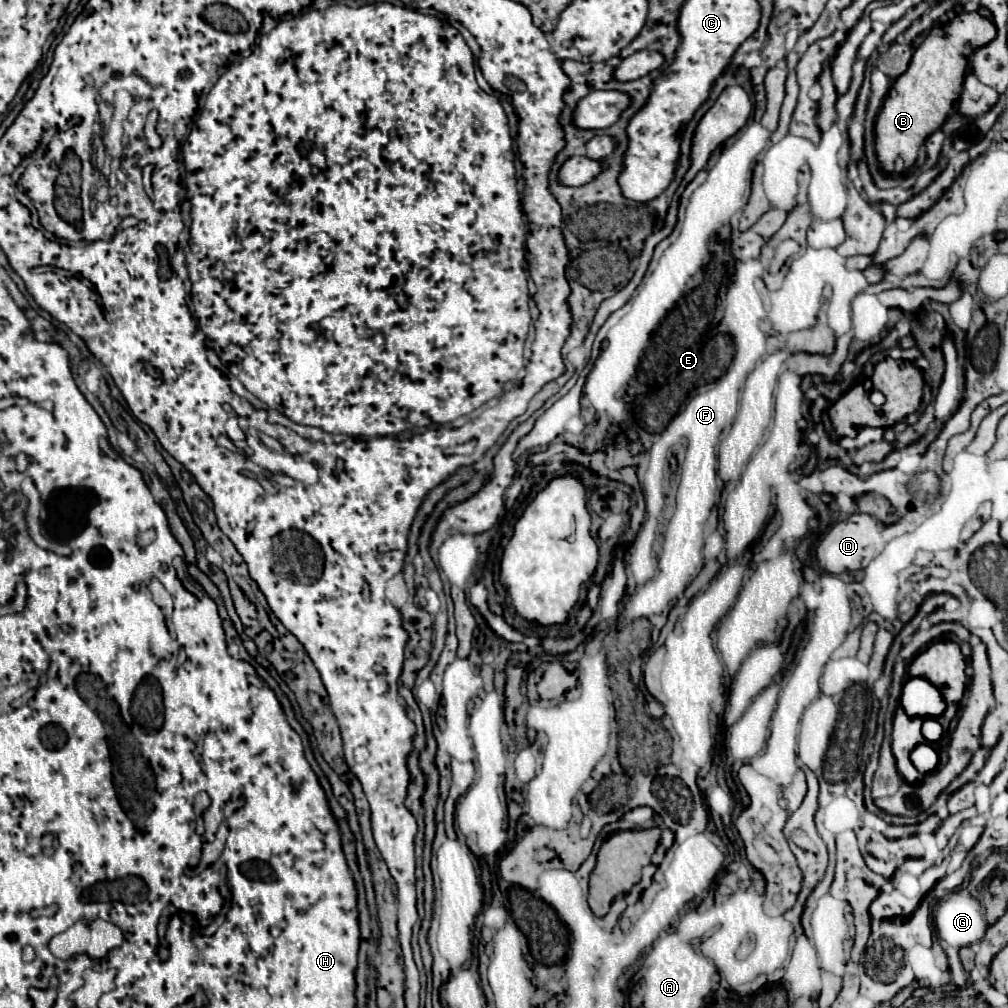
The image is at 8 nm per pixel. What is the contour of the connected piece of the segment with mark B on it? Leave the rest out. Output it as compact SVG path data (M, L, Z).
M978 11L962 13L954 21L948 21L944 27L934 27L924 37L924 41L914 51L906 73L892 81L888 99L884 99L884 107L876 119L876 155L882 171L896 175L896 157L904 161L904 169L914 165L924 139L942 127L956 99L960 97L964 75L968 71L968 57L974 51L972 47L982 47L994 37L994 23L982 17Z

